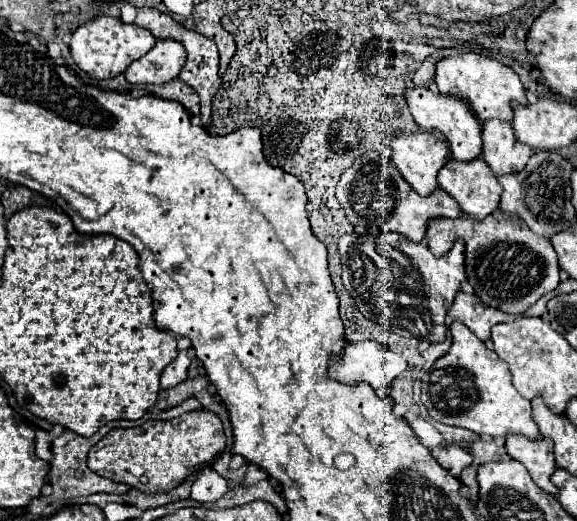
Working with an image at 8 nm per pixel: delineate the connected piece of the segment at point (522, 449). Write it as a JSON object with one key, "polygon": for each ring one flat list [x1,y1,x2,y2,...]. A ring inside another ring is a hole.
{"polygon":[[507,436,507,454,529,470,531,478,549,494,557,494,557,486,551,482,551,472,555,470,553,440,539,436,537,440,527,440,527,436]]}

